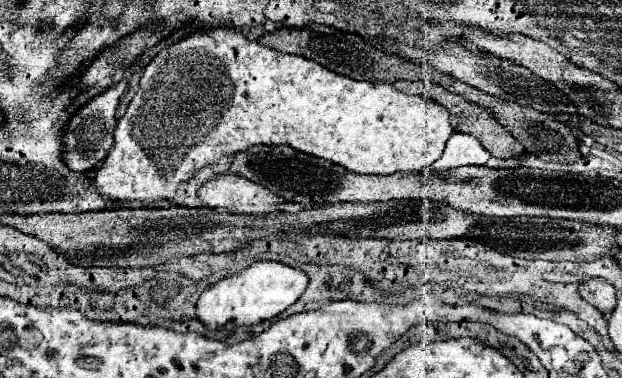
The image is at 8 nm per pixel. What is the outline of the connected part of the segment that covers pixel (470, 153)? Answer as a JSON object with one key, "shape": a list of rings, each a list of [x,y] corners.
{"shape":[[[452,133],[442,157],[428,167],[428,173],[444,173],[464,165],[484,165],[488,159],[490,159],[490,153],[482,149],[476,137],[470,137],[464,133]]]}

